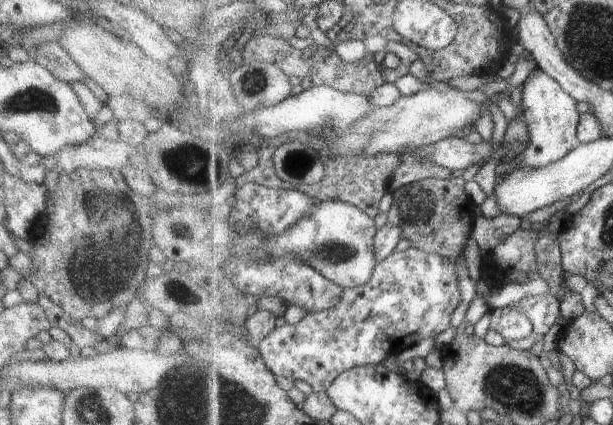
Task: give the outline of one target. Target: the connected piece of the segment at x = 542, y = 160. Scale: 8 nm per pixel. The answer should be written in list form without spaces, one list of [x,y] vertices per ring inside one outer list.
[[[535,67],[521,86],[521,108],[527,123],[529,145],[510,159],[507,163],[499,163],[496,175],[512,172],[513,169],[543,167],[564,158],[572,149],[578,147],[577,128],[581,117],[578,112],[578,101],[562,88],[562,85],[542,69]]]

